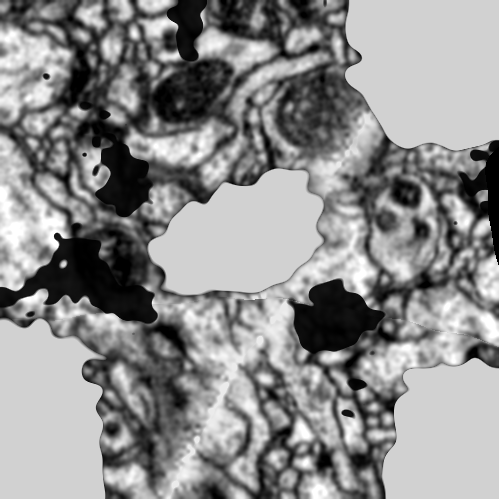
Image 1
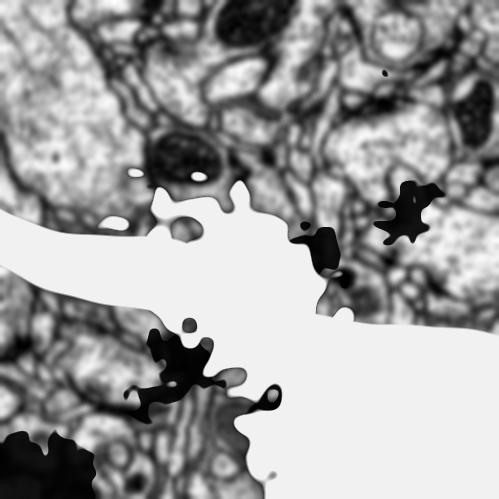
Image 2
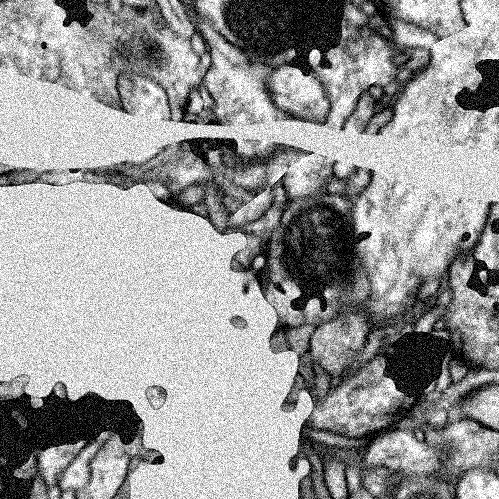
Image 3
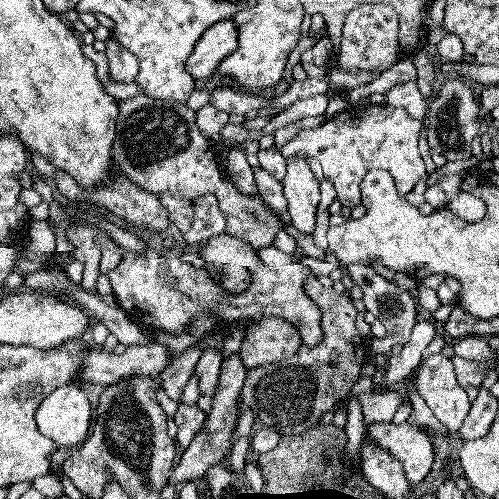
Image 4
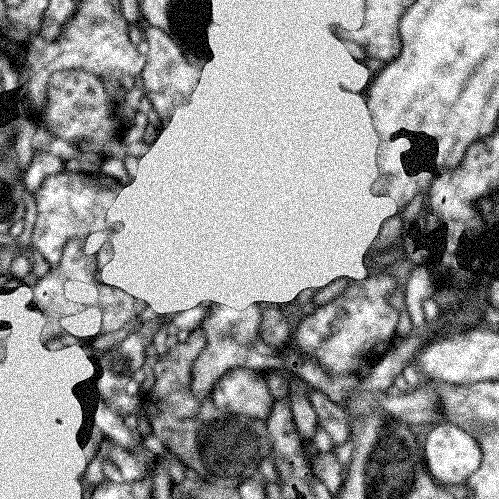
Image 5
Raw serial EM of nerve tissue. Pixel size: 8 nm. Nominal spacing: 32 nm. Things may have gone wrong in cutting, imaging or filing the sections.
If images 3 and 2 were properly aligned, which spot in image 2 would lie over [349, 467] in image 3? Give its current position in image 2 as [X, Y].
[150, 431]

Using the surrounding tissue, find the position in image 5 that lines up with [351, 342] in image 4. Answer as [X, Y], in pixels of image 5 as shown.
[160, 399]

